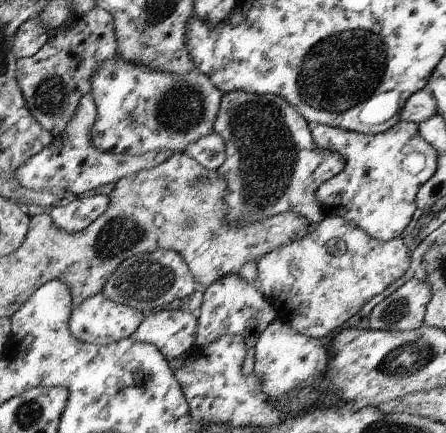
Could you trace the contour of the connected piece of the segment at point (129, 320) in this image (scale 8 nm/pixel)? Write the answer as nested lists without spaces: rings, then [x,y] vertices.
[[[102,293],[88,298],[74,310],[71,328],[76,337],[79,337],[82,341],[89,344],[110,345],[112,342],[118,342],[132,336],[145,317],[146,313],[139,309],[115,302],[110,299],[110,296]]]

